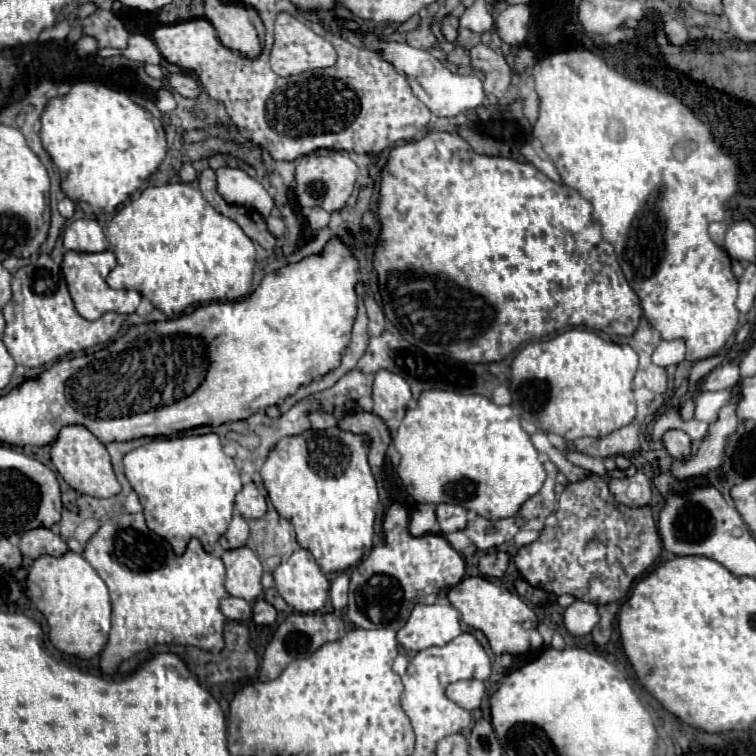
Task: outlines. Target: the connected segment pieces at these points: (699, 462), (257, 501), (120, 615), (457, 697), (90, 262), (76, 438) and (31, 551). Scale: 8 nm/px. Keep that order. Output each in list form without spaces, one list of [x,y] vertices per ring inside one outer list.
[[[727,405],[719,413],[719,421],[709,425],[707,437],[701,441],[695,455],[671,465],[675,479],[693,479],[693,477],[719,477],[725,445],[729,437],[737,431],[739,419],[735,417],[735,405]]]
[[[247,483],[235,497],[235,509],[247,519],[257,519],[265,515],[267,503],[265,503],[265,497],[257,491],[257,487],[253,483]]]
[[[143,513],[135,515],[117,515],[109,521],[105,521],[99,531],[89,539],[85,545],[83,557],[91,563],[91,567],[103,577],[111,603],[113,603],[113,625],[109,633],[109,641],[101,653],[101,671],[105,675],[117,673],[119,665],[141,653],[151,649],[159,643],[177,643],[177,645],[195,645],[211,653],[219,653],[225,647],[223,641],[223,627],[225,627],[225,615],[219,609],[219,601],[227,595],[223,583],[225,583],[225,565],[219,557],[207,553],[203,545],[197,539],[191,539],[187,545],[187,551],[177,557],[169,543],[161,539],[159,535],[151,533],[145,525]]]
[[[473,679],[471,681],[457,681],[457,683],[451,683],[445,693],[451,701],[461,705],[463,709],[473,711],[483,701],[485,685],[483,685],[483,681],[473,681]]]
[[[67,251],[67,255],[63,257],[63,263],[61,263],[61,269],[63,269],[63,275],[65,275],[65,281],[69,285],[69,293],[71,293],[71,299],[75,303],[75,309],[77,313],[83,317],[83,319],[89,319],[89,321],[95,321],[99,319],[103,313],[107,311],[115,311],[115,313],[123,313],[123,315],[129,315],[129,313],[135,313],[139,301],[141,301],[141,295],[137,291],[115,291],[111,289],[105,279],[109,275],[109,271],[117,265],[117,260],[113,252],[104,251],[101,253],[75,253],[75,251]]]
[[[67,425],[51,445],[51,461],[69,487],[91,497],[113,497],[121,491],[105,445],[83,425]]]
[[[37,527],[27,531],[21,541],[19,541],[19,549],[25,557],[35,559],[39,555],[63,555],[67,551],[67,543],[55,535],[51,529],[47,527]]]

